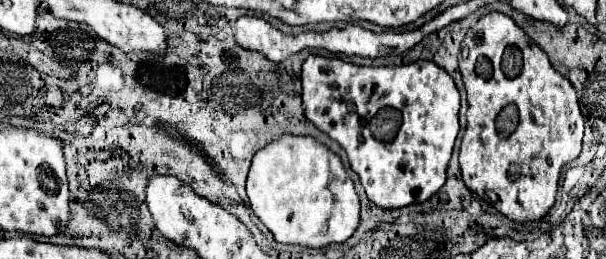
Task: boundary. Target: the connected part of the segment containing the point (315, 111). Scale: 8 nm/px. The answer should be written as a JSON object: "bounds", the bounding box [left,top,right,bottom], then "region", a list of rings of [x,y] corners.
{"bounds":[303,54,459,208],"region":[[[311,54],[305,64],[303,64],[303,104],[305,104],[305,116],[329,138],[333,138],[335,142],[339,142],[339,146],[347,152],[351,170],[359,174],[361,184],[369,196],[369,200],[373,204],[377,204],[379,208],[403,208],[409,204],[417,204],[417,202],[425,202],[429,200],[443,184],[445,184],[445,172],[447,172],[447,164],[453,152],[453,144],[459,132],[459,90],[453,82],[453,78],[439,68],[435,62],[427,62],[427,60],[417,60],[413,64],[407,66],[355,66],[343,60],[331,60],[331,58],[323,58],[323,56],[315,56]]]}

